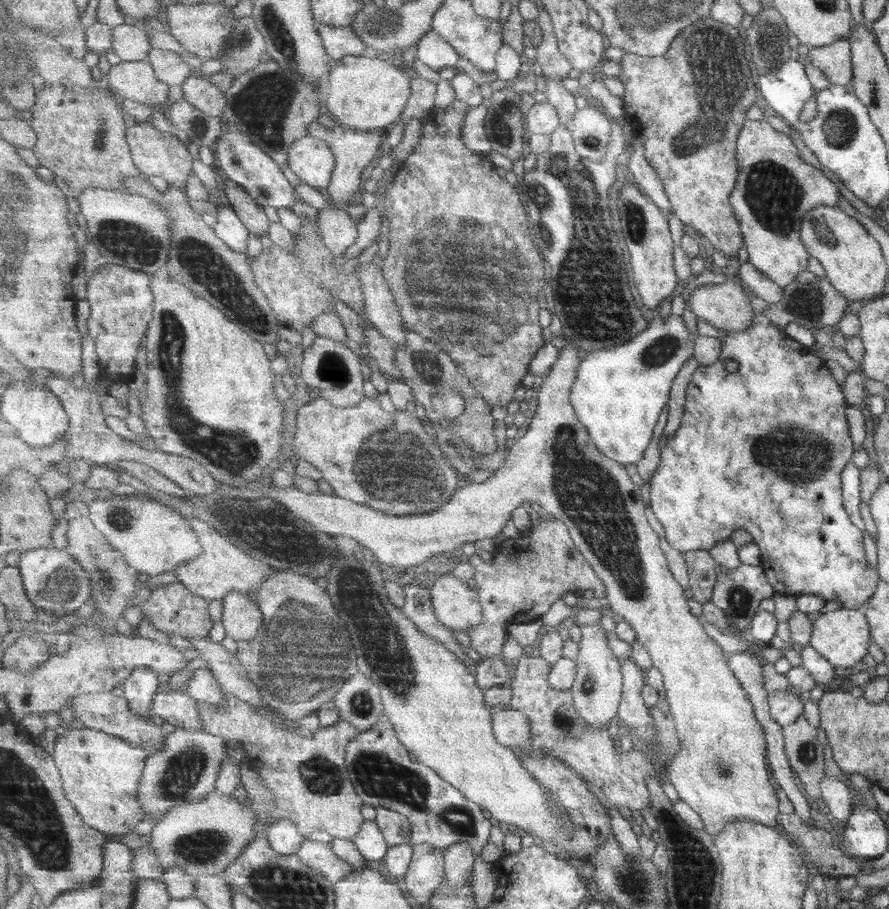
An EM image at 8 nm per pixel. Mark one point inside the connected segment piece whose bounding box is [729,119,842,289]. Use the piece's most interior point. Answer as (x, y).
(773, 188)

